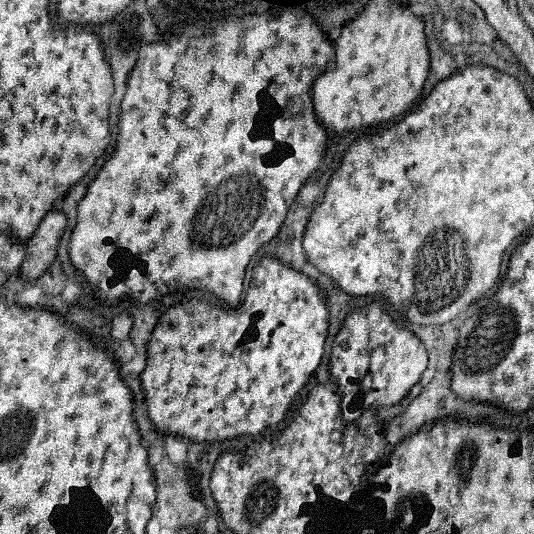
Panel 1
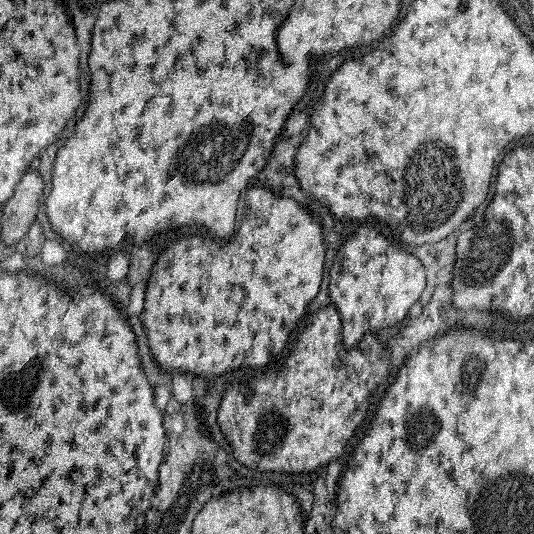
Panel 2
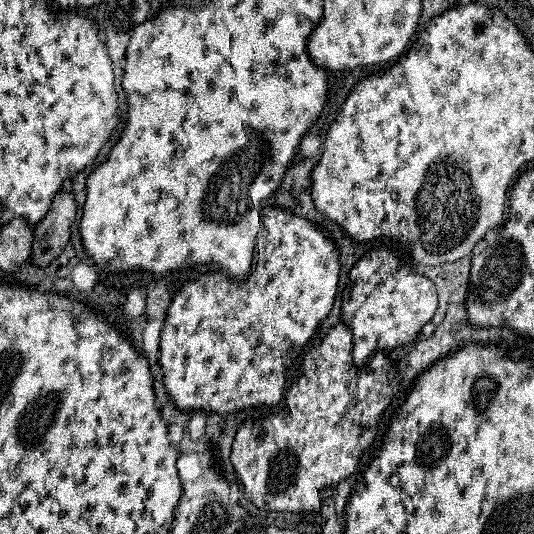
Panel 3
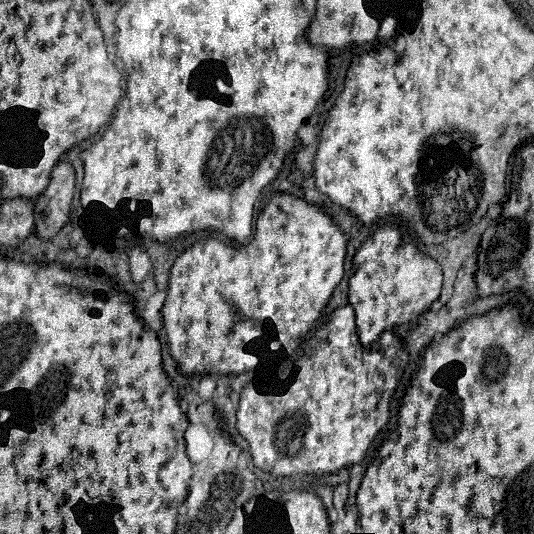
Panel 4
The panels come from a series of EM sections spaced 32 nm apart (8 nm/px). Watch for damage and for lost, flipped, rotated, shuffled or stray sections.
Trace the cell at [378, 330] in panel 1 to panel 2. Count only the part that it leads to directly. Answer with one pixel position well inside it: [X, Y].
[373, 284]

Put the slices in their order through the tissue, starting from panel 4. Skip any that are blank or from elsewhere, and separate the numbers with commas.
4, 3, 2, 1

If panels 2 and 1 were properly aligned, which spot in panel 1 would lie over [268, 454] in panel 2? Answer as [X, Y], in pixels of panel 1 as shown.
[257, 523]

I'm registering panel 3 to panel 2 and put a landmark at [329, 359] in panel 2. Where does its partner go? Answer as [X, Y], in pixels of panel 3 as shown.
[340, 378]

